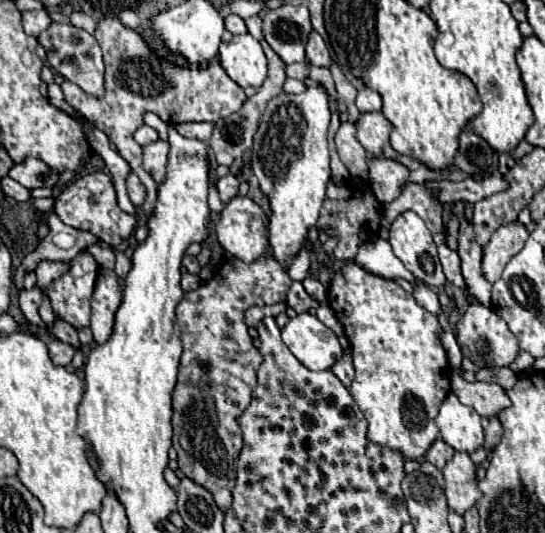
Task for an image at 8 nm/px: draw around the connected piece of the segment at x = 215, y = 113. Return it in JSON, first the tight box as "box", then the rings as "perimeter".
{"box":[61,18,245,216],"perimeter":[[[105,18],[97,24],[95,38],[102,49],[105,65],[105,98],[93,98],[81,92],[73,82],[63,82],[61,90],[69,104],[73,104],[89,122],[103,130],[109,140],[117,146],[117,152],[129,162],[131,170],[139,176],[143,186],[147,186],[147,200],[143,204],[149,216],[157,198],[155,180],[141,168],[141,146],[133,142],[133,132],[143,124],[143,112],[157,114],[163,122],[217,122],[237,112],[245,102],[245,92],[237,82],[233,82],[219,62],[211,62],[207,68],[181,68],[169,60],[161,60],[147,46],[145,38],[135,30],[123,26],[117,18]]]}

